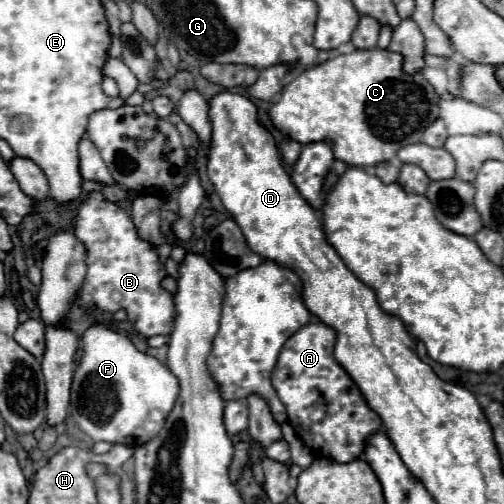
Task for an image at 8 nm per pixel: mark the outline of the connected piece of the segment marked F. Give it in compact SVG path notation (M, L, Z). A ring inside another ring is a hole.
M95 324L89 330L85 330L83 352L85 352L83 360L75 368L71 386L69 414L73 416L75 424L95 442L105 440L111 444L127 444L127 446L141 446L155 434L159 434L175 404L175 398L179 396L179 382L167 370L167 366L163 366L157 358L139 352L127 336L113 332L101 324Z

